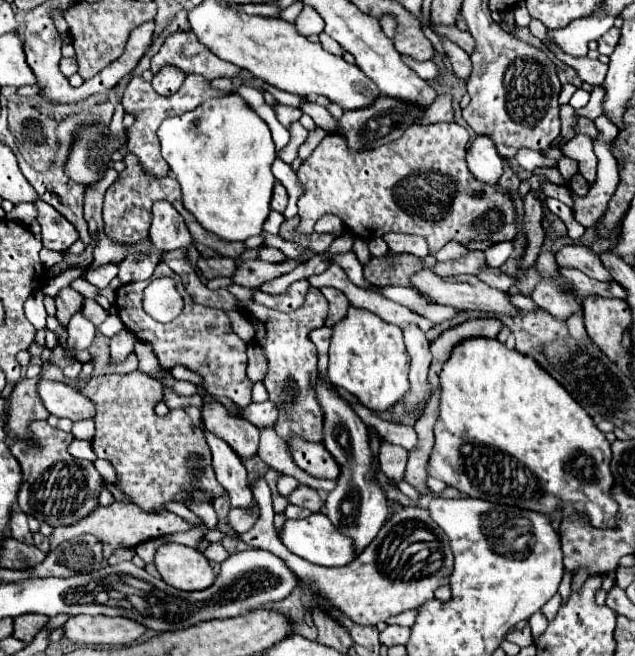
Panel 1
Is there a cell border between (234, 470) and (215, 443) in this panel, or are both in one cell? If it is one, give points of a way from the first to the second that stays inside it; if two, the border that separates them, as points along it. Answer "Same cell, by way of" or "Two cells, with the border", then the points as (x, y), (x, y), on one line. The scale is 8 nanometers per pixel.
Same cell, by way of (225, 456)

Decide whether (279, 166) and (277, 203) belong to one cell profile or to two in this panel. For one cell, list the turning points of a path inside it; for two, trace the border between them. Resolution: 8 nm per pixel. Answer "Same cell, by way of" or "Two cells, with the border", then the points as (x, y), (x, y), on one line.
Two cells, with the border (275, 181), (280, 182), (280, 184), (282, 184), (282, 186), (286, 188), (286, 192), (289, 196), (287, 208), (284, 211), (284, 213), (282, 213)

